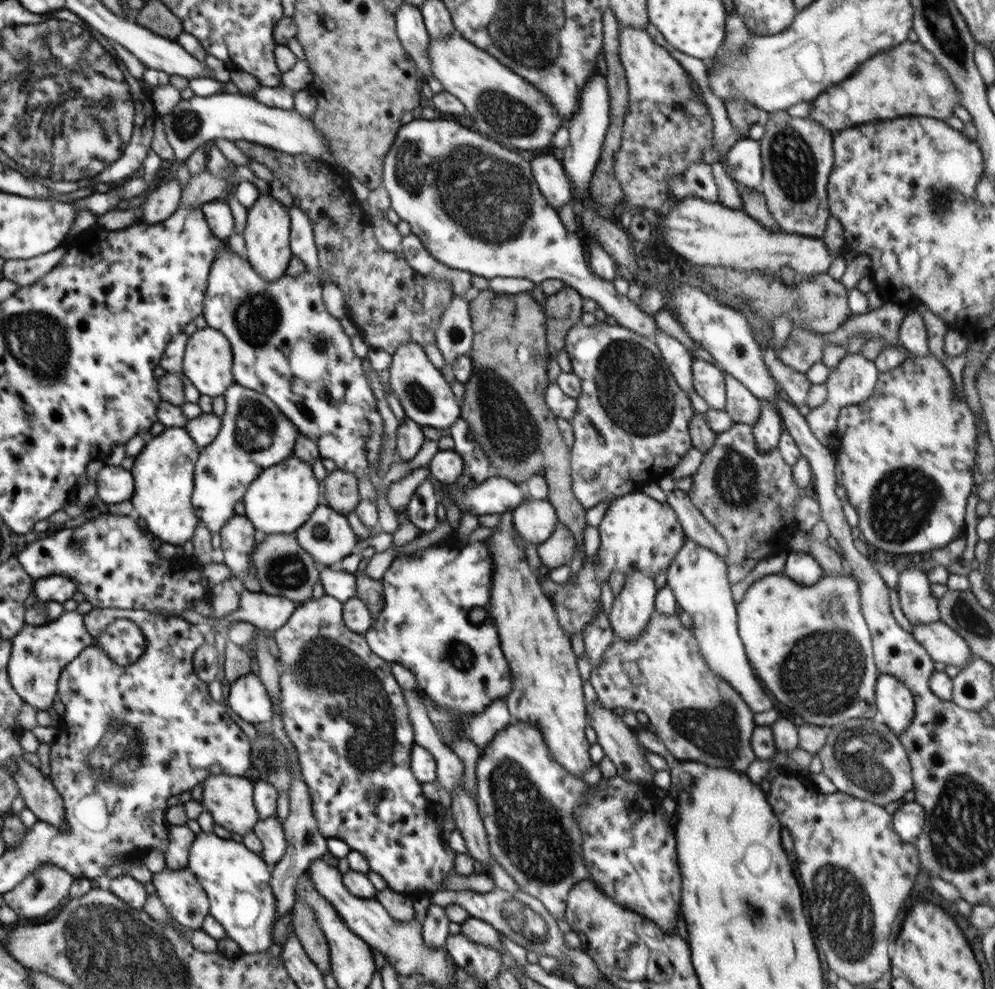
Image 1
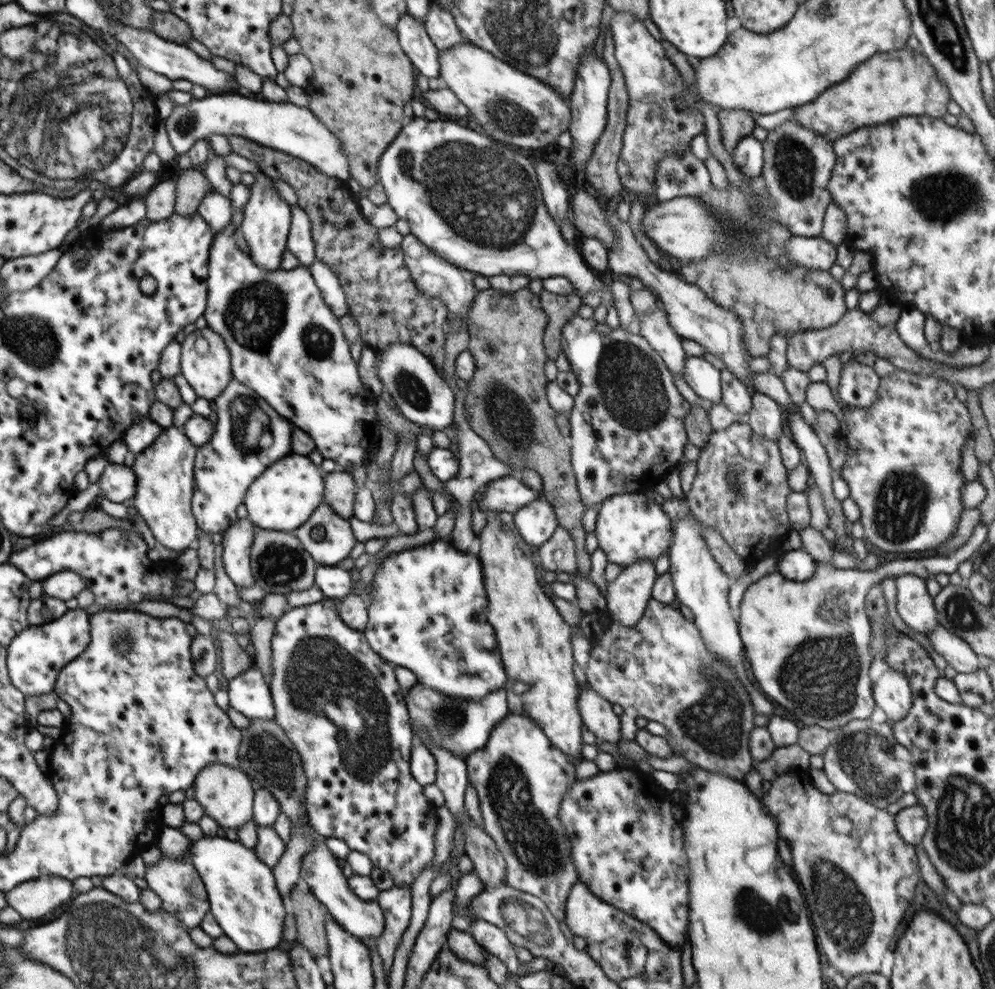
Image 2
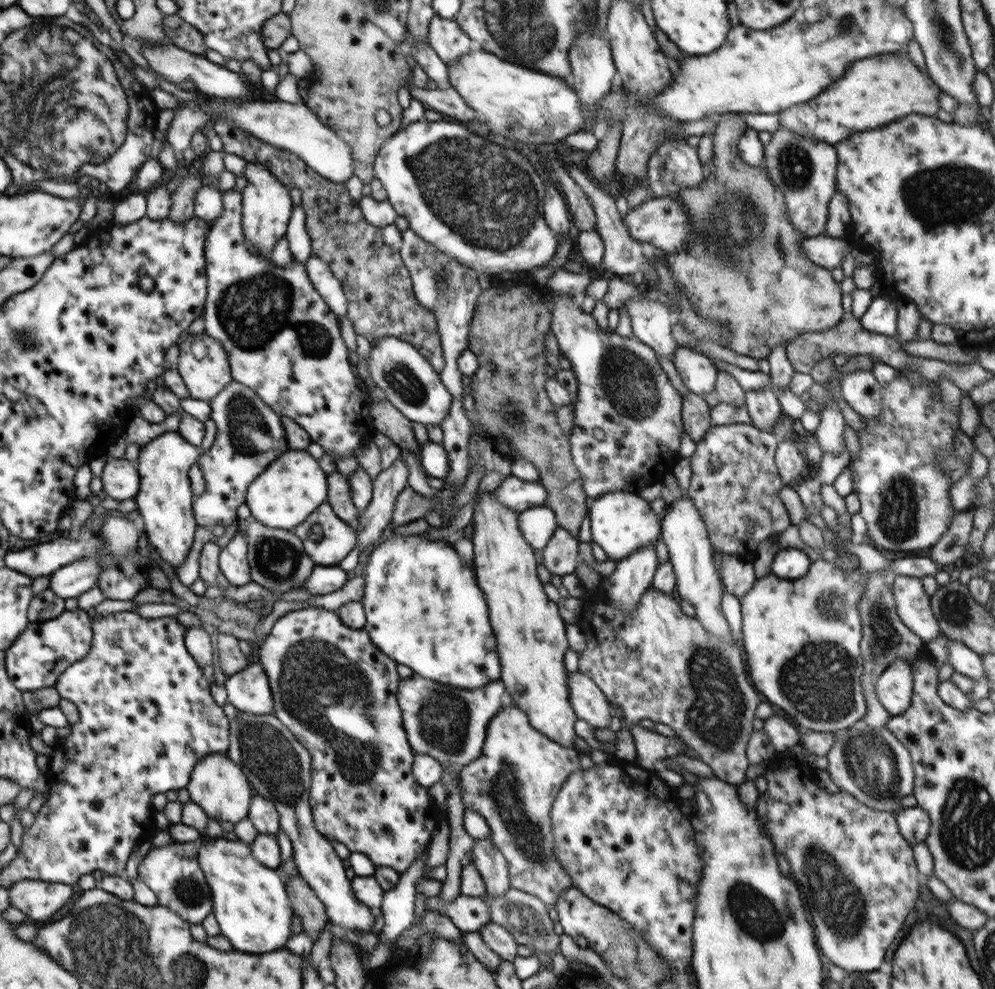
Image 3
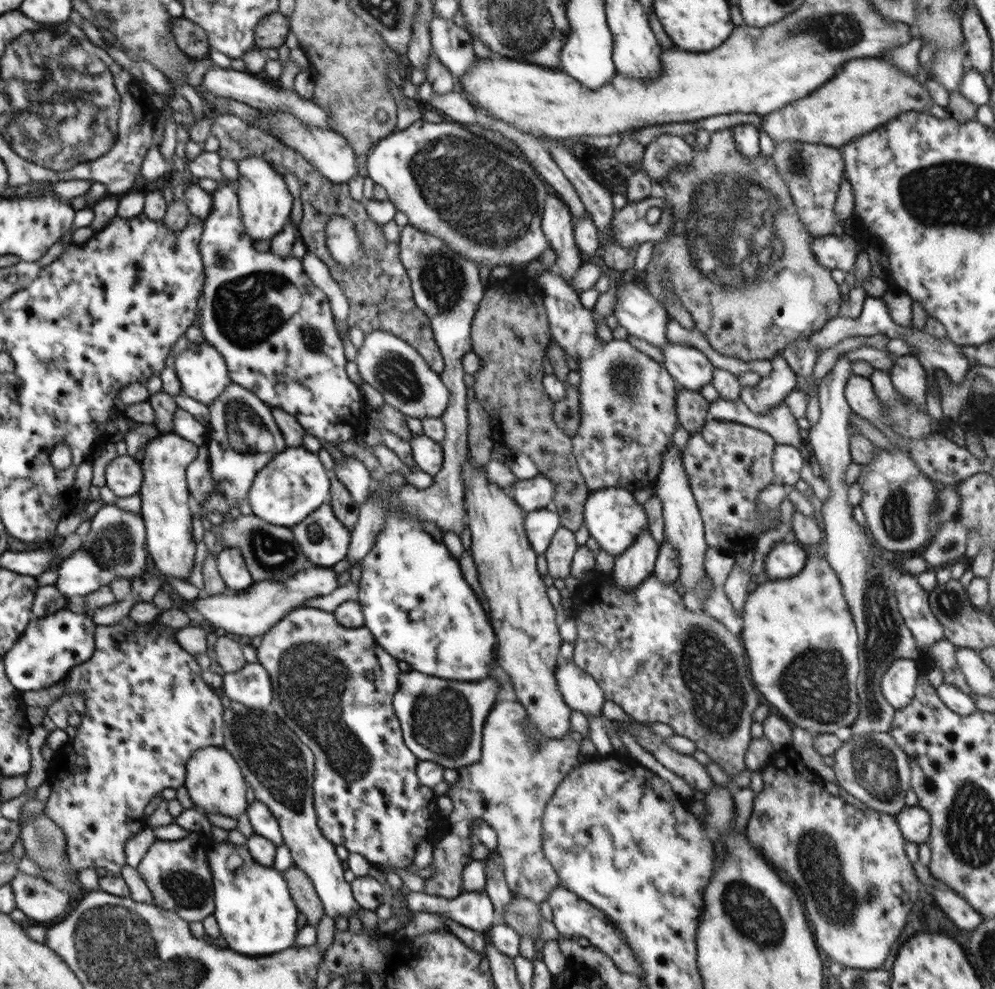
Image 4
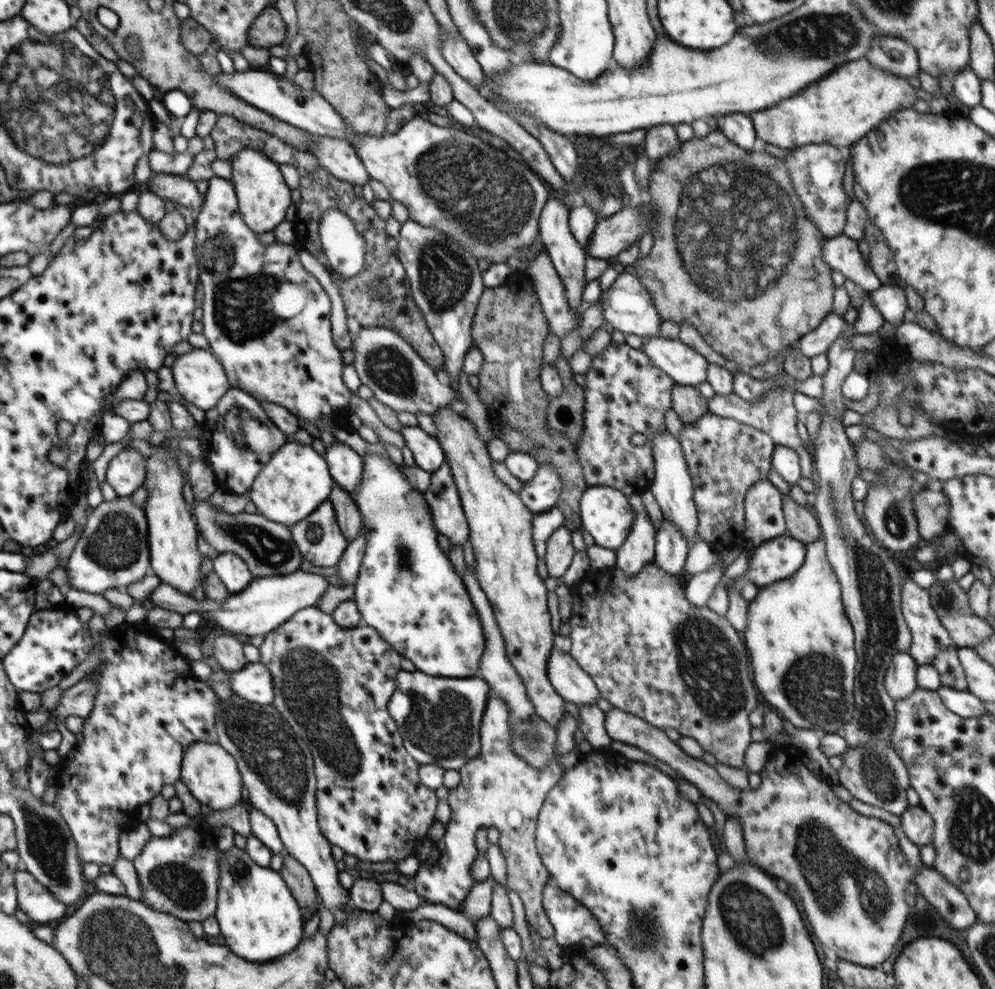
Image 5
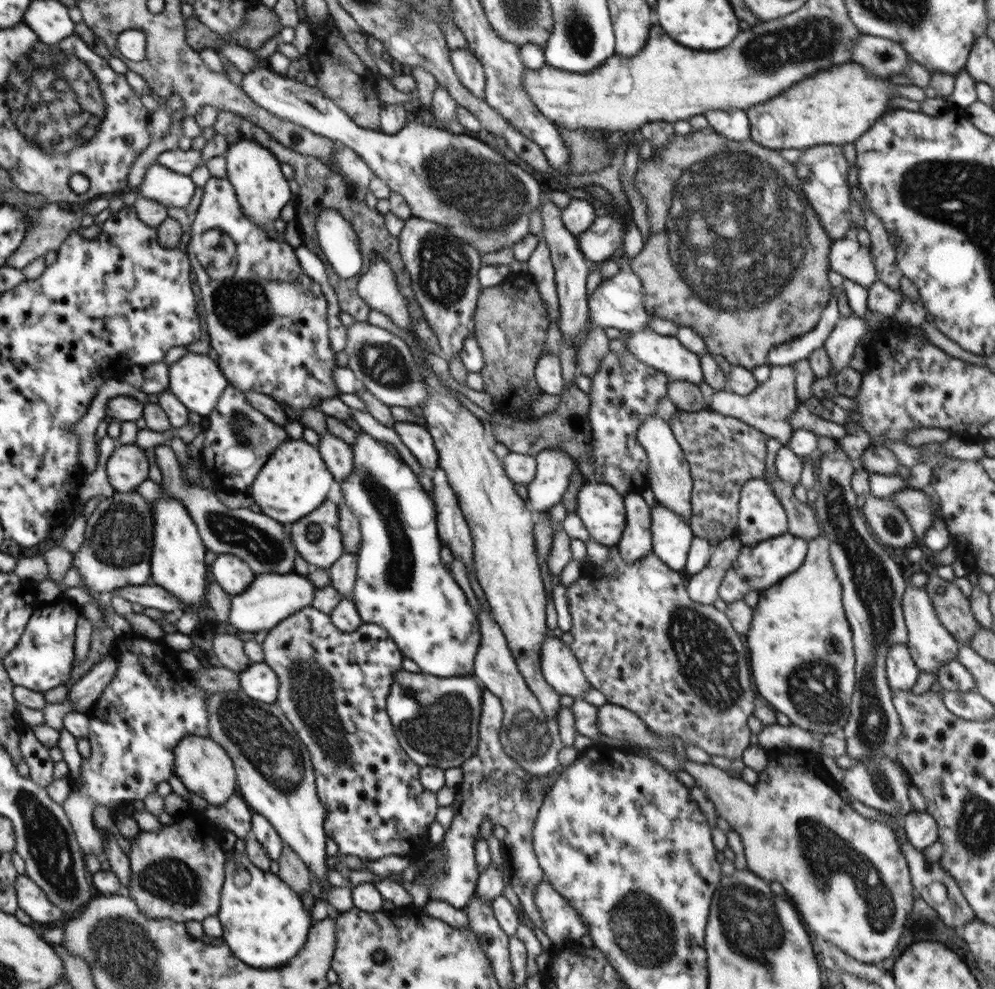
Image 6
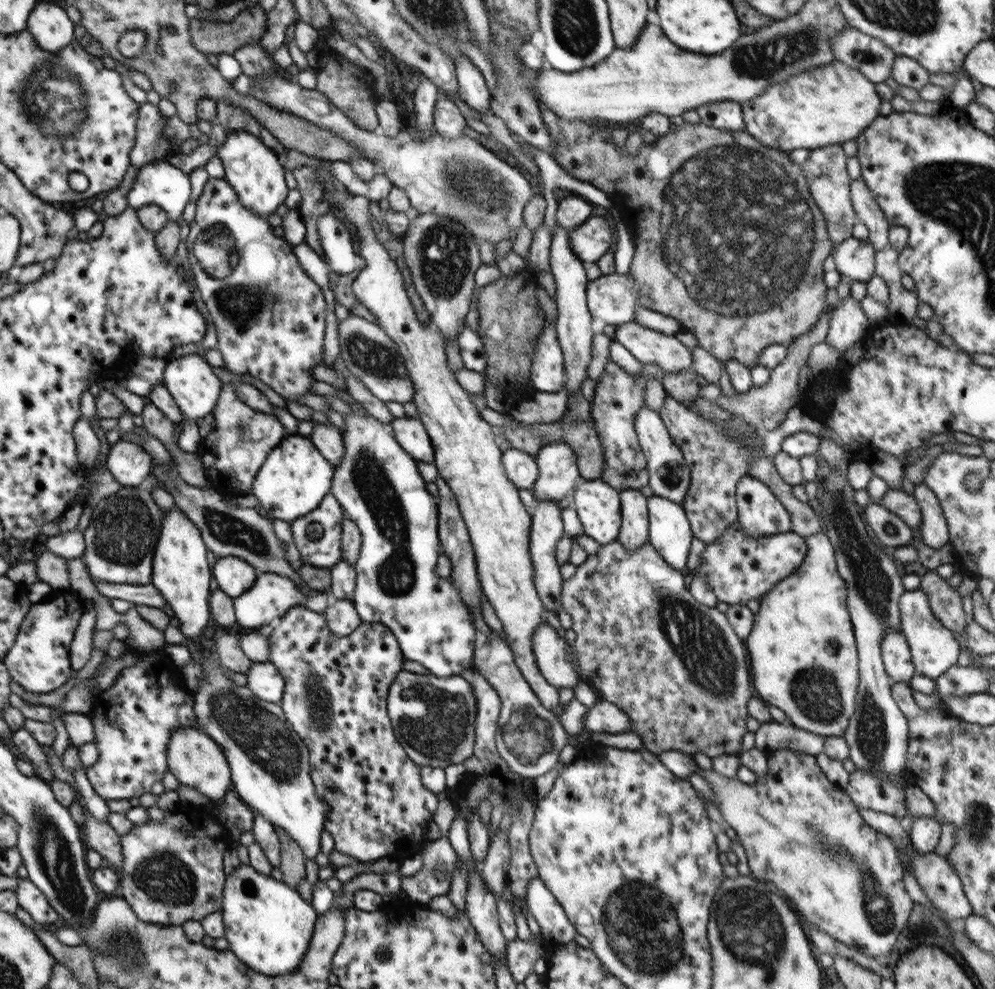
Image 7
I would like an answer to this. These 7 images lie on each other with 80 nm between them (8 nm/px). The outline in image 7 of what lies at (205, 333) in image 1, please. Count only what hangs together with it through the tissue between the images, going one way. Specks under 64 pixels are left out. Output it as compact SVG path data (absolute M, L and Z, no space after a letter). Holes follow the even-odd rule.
M194 353L174 358L167 363L164 371L163 385L170 391L178 408L183 412L183 420L176 423L178 428L184 429L183 422L186 419L198 419L210 414L217 405L223 383L212 371L212 359L205 354Z

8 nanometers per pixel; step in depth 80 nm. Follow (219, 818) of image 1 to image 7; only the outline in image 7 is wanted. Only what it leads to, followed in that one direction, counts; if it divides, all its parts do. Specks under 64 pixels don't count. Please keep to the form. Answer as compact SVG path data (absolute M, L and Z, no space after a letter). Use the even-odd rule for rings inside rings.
M179 726L171 732L167 763L169 771L176 776L179 784L196 788L212 803L224 799L232 788L231 770L224 751L211 736L204 734L196 727Z

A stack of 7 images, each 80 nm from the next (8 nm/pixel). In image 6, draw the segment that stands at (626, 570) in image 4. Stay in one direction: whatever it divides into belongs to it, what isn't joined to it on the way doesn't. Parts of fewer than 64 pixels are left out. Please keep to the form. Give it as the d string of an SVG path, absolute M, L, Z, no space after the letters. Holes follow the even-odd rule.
M628 493L623 499L627 519L617 546L624 561L632 564L652 551L651 508L640 493Z

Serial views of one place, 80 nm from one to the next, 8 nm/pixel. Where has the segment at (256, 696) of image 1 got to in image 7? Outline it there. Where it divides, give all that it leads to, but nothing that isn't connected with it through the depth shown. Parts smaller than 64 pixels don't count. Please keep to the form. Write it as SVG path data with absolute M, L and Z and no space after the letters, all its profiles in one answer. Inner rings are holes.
M270 661L252 663L252 667L246 674L248 689L250 689L259 700L269 703L280 702L284 690L284 678L278 669Z

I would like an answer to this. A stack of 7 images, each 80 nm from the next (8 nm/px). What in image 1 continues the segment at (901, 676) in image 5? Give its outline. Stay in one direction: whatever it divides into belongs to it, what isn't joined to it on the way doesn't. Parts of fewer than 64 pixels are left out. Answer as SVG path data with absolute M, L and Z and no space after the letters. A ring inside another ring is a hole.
M880 674L875 687L877 711L882 714L883 724L894 734L907 730L915 717L913 694L898 679Z

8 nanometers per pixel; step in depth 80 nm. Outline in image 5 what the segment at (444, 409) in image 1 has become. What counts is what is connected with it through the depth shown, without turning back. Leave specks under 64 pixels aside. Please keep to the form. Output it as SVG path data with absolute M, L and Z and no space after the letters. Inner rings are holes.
M362 326L358 336L352 340L355 366L361 384L370 387L374 396L382 404L397 412L436 414L443 406L461 402L460 392L450 385L441 384L435 370L412 348L406 340L392 329L376 326Z

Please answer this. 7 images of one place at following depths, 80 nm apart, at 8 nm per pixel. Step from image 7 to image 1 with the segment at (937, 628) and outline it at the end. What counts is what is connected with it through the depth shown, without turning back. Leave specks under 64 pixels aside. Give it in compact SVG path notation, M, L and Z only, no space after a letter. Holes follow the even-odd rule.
M918 568L903 569L897 577L900 606L911 624L927 625L940 620L938 599L931 595L930 582Z

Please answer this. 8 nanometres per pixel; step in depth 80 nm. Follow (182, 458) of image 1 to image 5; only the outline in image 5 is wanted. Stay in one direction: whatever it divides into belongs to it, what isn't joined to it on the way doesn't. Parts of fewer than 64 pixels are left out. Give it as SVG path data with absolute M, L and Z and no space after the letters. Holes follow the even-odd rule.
M170 437L164 439L158 450L145 460L147 473L143 485L148 490L148 498L143 509L148 525L151 574L157 576L162 584L170 584L186 596L191 596L203 582L207 562L198 550L197 522L192 519L182 495L184 476L176 459L176 450L182 450L195 459L204 452L202 443L203 438Z

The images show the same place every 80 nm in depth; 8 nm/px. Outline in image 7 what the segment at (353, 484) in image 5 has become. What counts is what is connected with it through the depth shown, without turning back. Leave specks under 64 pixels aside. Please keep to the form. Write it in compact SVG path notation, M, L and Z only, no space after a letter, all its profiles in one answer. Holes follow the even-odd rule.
M314 425L310 440L332 466L341 464L345 453L341 430L330 425Z

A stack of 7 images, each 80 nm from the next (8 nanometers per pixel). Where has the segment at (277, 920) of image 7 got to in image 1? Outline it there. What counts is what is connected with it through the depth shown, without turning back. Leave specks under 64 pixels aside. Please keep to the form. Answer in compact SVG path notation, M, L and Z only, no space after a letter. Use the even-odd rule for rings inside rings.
M201 831L189 850L189 869L200 881L209 900L212 915L244 954L262 953L272 946L272 929L276 922L276 899L271 889L272 867L244 843Z

